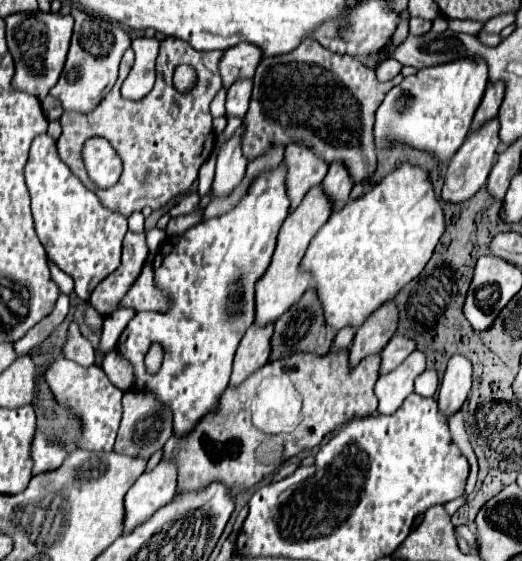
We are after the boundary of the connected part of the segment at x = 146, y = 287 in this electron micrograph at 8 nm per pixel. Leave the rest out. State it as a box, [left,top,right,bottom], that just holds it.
[121,255,167,311]

